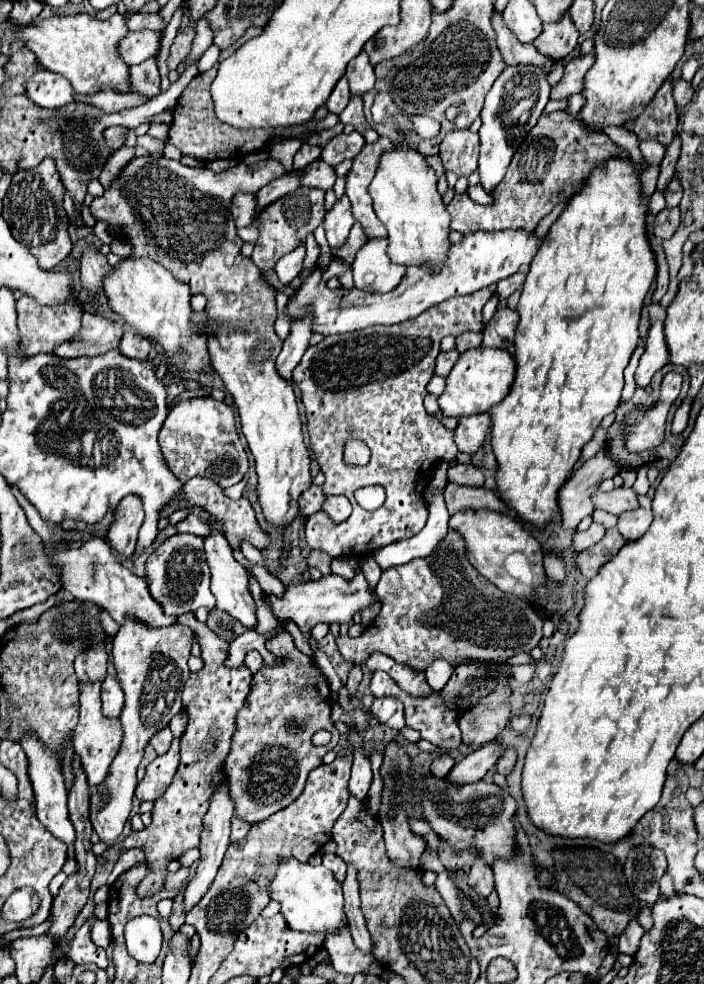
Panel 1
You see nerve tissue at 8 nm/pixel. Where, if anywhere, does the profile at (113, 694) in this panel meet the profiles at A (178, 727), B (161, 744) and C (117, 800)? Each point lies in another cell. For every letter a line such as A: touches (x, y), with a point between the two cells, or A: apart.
A: apart
B: apart
C: touches (123, 695)

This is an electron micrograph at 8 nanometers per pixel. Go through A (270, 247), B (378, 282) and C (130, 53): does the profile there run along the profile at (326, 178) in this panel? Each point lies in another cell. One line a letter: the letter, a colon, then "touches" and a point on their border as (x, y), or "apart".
A: touches (313, 187)
B: apart
C: apart

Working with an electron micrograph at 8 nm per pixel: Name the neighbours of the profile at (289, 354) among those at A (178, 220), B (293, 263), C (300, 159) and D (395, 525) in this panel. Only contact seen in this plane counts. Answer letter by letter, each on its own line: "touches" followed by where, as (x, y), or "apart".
A: touches (276, 368)
B: apart
C: apart
D: touches (299, 363)

